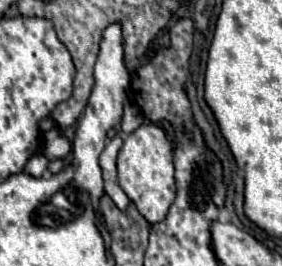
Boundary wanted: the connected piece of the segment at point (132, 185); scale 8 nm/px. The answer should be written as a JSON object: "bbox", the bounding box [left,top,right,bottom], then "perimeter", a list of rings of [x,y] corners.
{"bbox":[117,124,175,222],"perimeter":[[[141,124],[135,132],[125,136],[125,142],[117,158],[119,186],[125,190],[131,202],[137,204],[139,212],[151,222],[161,222],[167,216],[171,202],[175,200],[175,178],[173,178],[173,146],[165,132],[155,124]]]}

